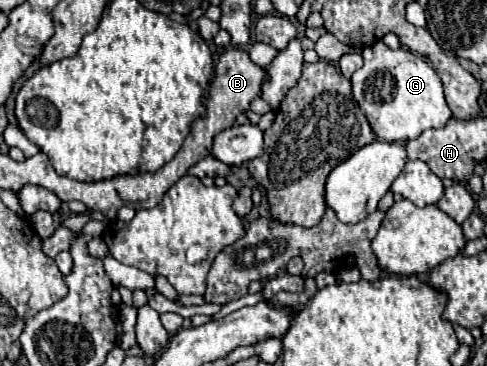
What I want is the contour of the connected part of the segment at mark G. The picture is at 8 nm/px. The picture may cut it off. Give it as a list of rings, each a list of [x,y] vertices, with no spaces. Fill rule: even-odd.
[[[381,41],[363,49],[365,65],[351,77],[353,99],[365,113],[373,133],[383,141],[415,139],[423,129],[445,127],[453,117],[445,95],[441,77],[423,59],[407,49],[389,49]]]

